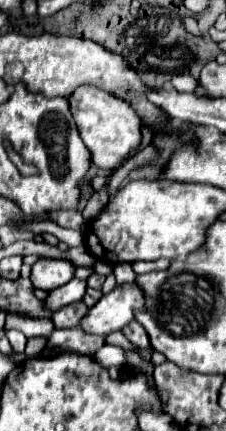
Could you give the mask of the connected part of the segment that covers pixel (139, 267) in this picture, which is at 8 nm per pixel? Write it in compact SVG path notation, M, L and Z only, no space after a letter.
M165 259L151 262L138 261L133 263L133 271L135 271L137 275L143 275L143 273L150 273L153 271L161 271L161 269L165 269L165 267L169 267Z

